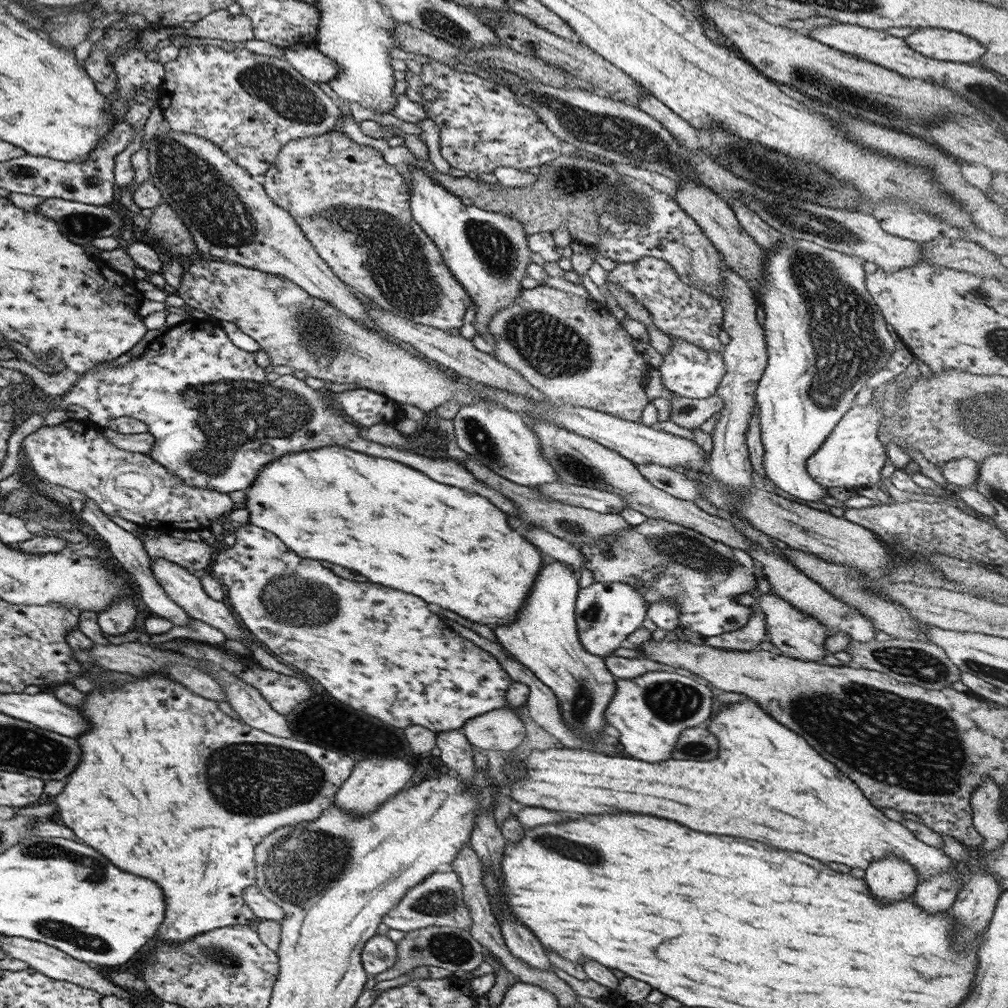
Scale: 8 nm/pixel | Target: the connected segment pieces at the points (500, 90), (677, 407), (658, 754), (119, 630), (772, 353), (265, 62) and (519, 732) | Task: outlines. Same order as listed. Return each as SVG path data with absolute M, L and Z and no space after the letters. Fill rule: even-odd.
M436 60L430 64L424 64L421 72L422 74L417 75L412 70L408 70L400 75L408 82L407 97L412 102L420 104L427 113L427 118L438 124L440 154L451 167L464 170L470 177L492 178L493 170L498 166L512 166L522 172L528 172L532 166L543 165L561 155L564 143L562 138L556 138L529 107L521 106L516 102L514 92L504 85L486 81L474 73L459 72L452 66ZM424 86L434 86L438 90L438 97L435 100L426 101L422 97Z
M674 393L670 403L672 403L670 420L682 428L691 430L692 427L700 427L724 406L722 397L716 394L705 399L691 399Z
M646 672L638 678L618 678L610 704L604 710L607 724L620 733L624 752L644 762L664 762L672 758L678 738L688 728L703 726L712 714L715 692L687 675L670 672Z
M116 598L106 610L97 613L97 622L101 631L110 636L126 634L128 630L136 629L136 606L130 600Z
M784 240L778 242L778 246L774 250L765 250L766 264L764 264L764 278L760 278L760 286L756 290L762 297L765 312L765 323L763 324L764 338L766 339L766 353L768 353L768 362L759 380L756 390L756 401L758 401L758 415L760 415L761 440L764 450L762 456L762 465L765 476L780 490L791 494L804 502L816 502L822 497L829 496L829 490L815 482L807 472L807 461L814 452L820 449L824 444L824 440L832 430L840 418L842 418L850 409L852 400L858 392L864 387L864 384L871 376L874 376L881 368L884 368L890 360L892 353L896 349L896 341L890 335L890 327L888 322L884 320L882 312L878 308L878 304L874 302L874 298L870 296L870 292L866 290L866 272L864 272L863 261L849 255L824 248L814 242L798 240L794 245L786 243Z
M240 45L232 51L216 46L182 47L178 57L164 63L164 72L162 84L158 86L158 106L163 111L167 129L194 134L216 143L252 176L266 173L288 142L327 133L337 128L342 118L335 101L318 85L304 78L287 60L253 53Z
M507 707L471 718L461 730L472 745L484 750L512 750L526 736L524 722Z

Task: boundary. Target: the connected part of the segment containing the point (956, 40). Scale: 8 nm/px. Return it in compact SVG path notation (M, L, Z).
M920 28L903 39L912 50L934 60L969 63L978 61L986 47L957 31Z

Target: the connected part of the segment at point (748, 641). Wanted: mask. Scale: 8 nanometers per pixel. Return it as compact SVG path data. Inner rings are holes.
M760 606L750 607L752 607L752 616L744 628L726 635L705 637L704 644L720 650L732 650L732 652L734 650L746 650L746 652L758 650L760 644L767 641L765 614L760 610Z

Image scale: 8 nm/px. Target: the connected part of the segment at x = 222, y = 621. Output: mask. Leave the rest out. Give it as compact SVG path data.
M154 558L150 567L152 567L154 577L158 580L158 583L162 588L164 588L168 597L174 600L176 604L180 605L182 609L186 610L191 618L202 620L204 624L218 628L218 630L224 632L227 639L238 640L244 645L246 645L246 642L254 642L256 646L262 646L268 651L268 648L266 648L264 644L260 643L253 633L238 621L238 617L233 612L227 601L215 601L206 594L206 591L204 591L201 586L201 574L191 573L186 570L184 566L174 564L174 562L170 562L170 560L166 560L164 558Z

